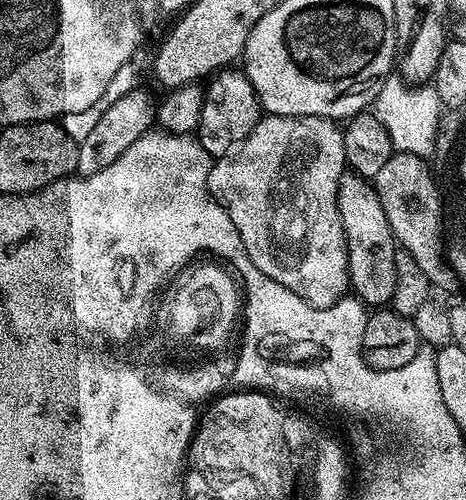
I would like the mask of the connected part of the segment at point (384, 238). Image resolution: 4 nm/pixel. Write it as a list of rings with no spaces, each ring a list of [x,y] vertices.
[[[345,172],[338,184],[338,212],[348,249],[348,281],[355,297],[368,308],[387,307],[396,287],[398,243],[392,235],[390,220],[386,220],[382,200],[378,200],[375,185],[355,172]]]

